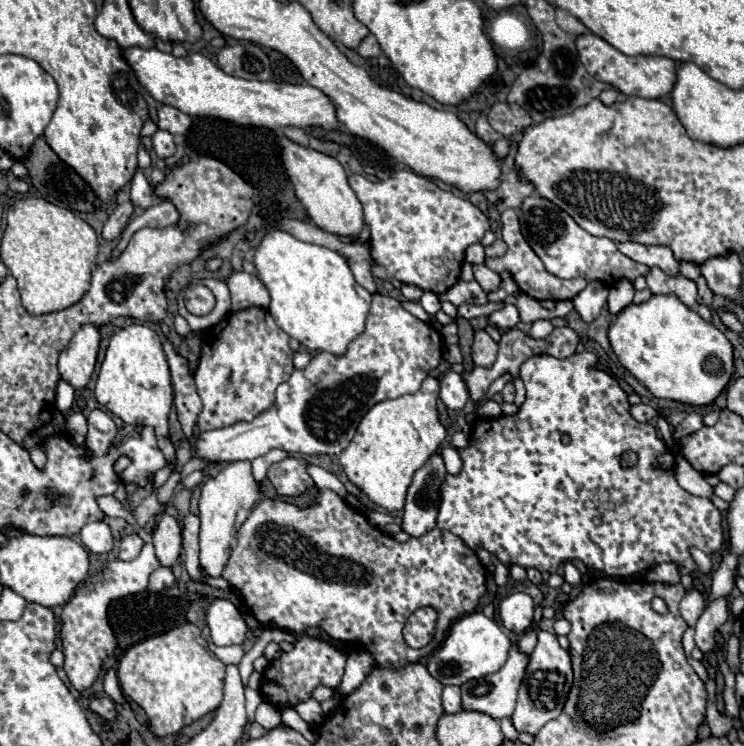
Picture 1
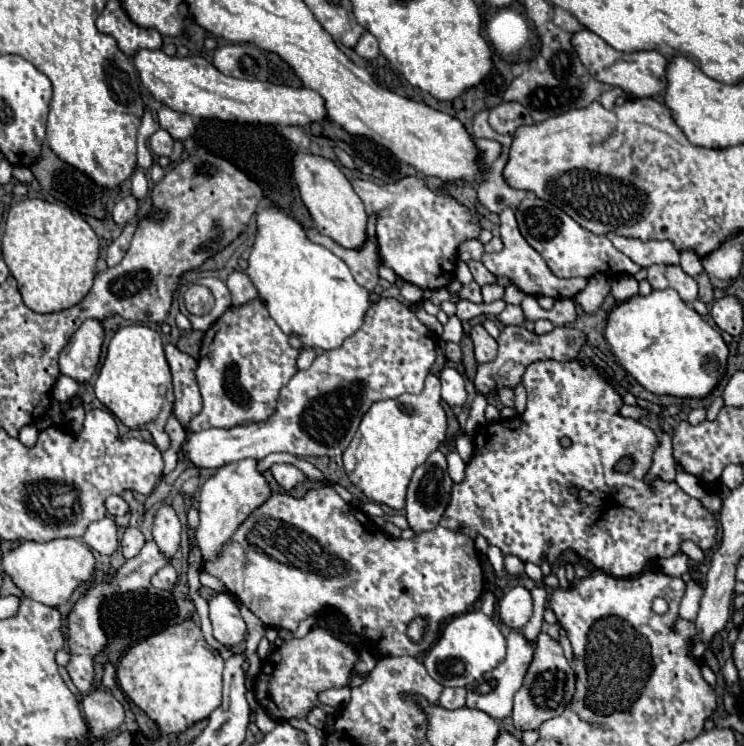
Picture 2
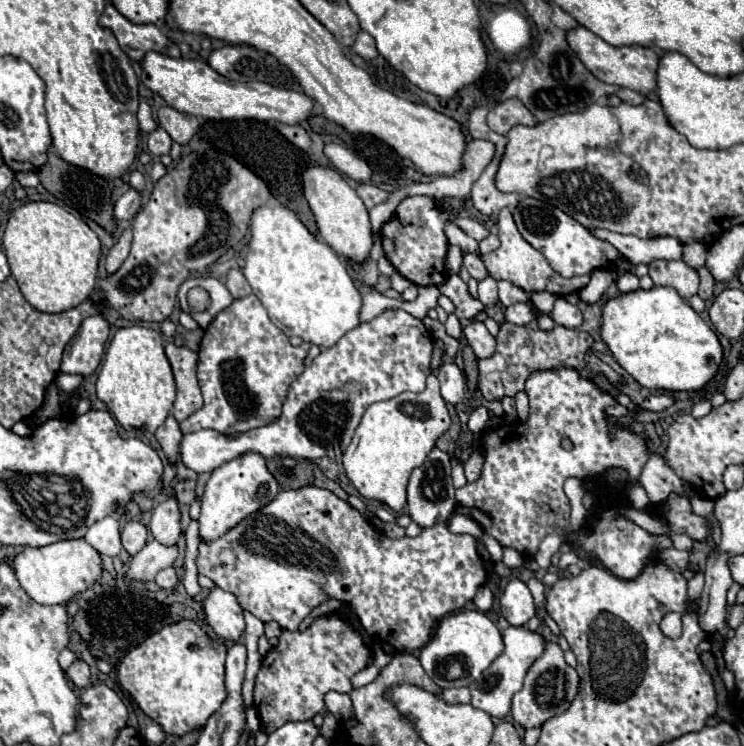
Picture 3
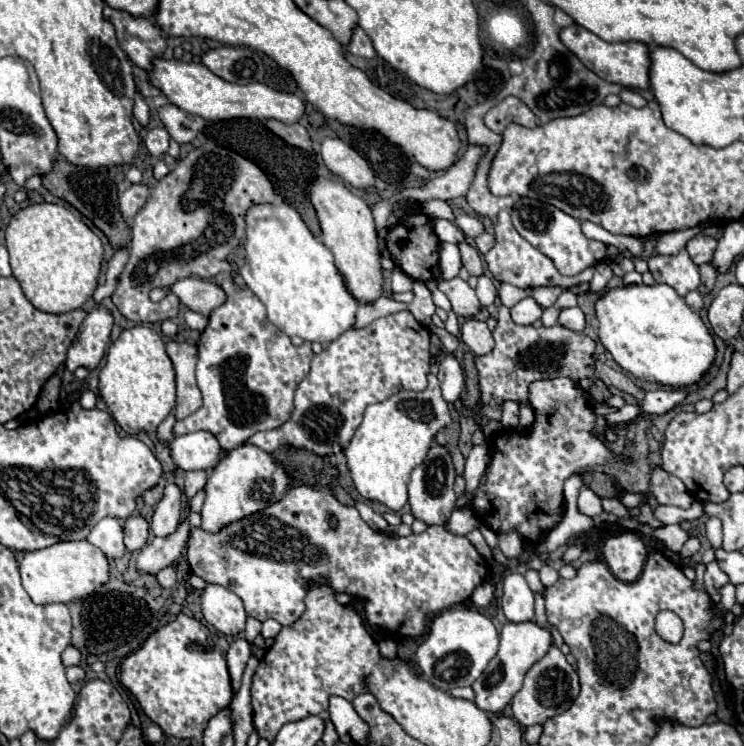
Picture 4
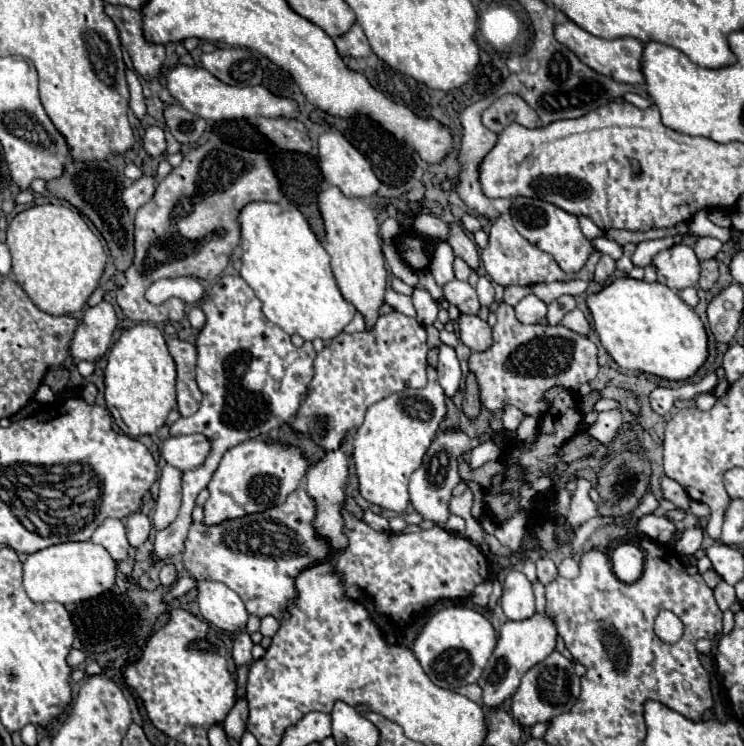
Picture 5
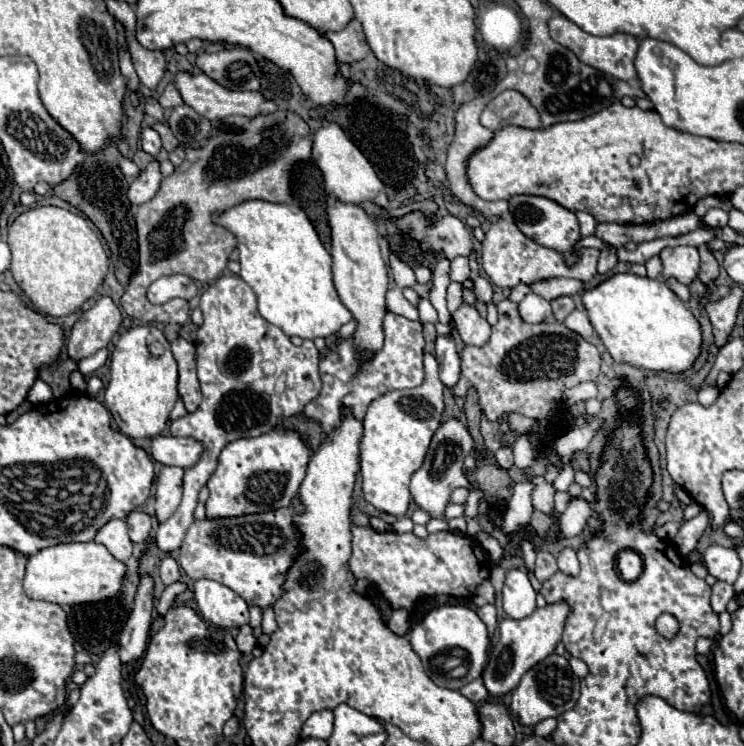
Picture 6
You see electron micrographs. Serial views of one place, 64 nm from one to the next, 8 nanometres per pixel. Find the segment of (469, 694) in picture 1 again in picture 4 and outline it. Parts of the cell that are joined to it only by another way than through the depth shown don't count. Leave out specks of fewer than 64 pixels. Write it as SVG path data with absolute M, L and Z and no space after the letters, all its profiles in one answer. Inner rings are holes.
M532 620L518 622L518 624L508 622L500 632L500 648L496 656L490 660L482 676L472 684L476 692L476 700L474 700L476 706L484 712L502 714L502 710L512 700L512 696L522 688L524 674L532 668L532 664L536 664L542 656L546 656L550 646L552 646L552 634L548 628L538 626L538 622Z

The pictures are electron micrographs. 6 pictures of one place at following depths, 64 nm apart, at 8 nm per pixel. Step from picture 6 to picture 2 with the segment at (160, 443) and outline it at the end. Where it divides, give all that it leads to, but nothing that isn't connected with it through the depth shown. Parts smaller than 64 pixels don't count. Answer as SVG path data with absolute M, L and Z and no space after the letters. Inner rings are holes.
M382 298L378 304L370 306L364 318L362 328L344 340L344 344L336 350L326 350L316 356L312 366L308 370L298 370L290 384L286 384L280 390L278 406L276 412L256 424L248 426L236 426L230 430L220 430L220 428L210 428L210 430L200 430L188 436L184 444L186 458L190 460L192 466L196 468L210 468L216 470L228 462L236 462L242 458L266 458L272 452L290 452L298 458L306 456L338 456L342 454L354 432L358 430L358 424L362 416L368 412L368 408L386 398L398 398L400 394L418 394L424 388L424 380L430 374L430 366L434 364L436 358L436 342L434 334L416 318L414 312L408 310L406 304L392 300L392 298Z

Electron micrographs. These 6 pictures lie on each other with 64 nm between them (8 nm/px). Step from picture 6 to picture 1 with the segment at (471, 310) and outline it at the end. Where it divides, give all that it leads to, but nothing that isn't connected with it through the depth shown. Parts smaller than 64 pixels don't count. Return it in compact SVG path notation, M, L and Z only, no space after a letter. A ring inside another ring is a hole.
M486 330L474 332L474 344L472 344L472 360L476 366L492 366L496 360L498 344L486 334Z

